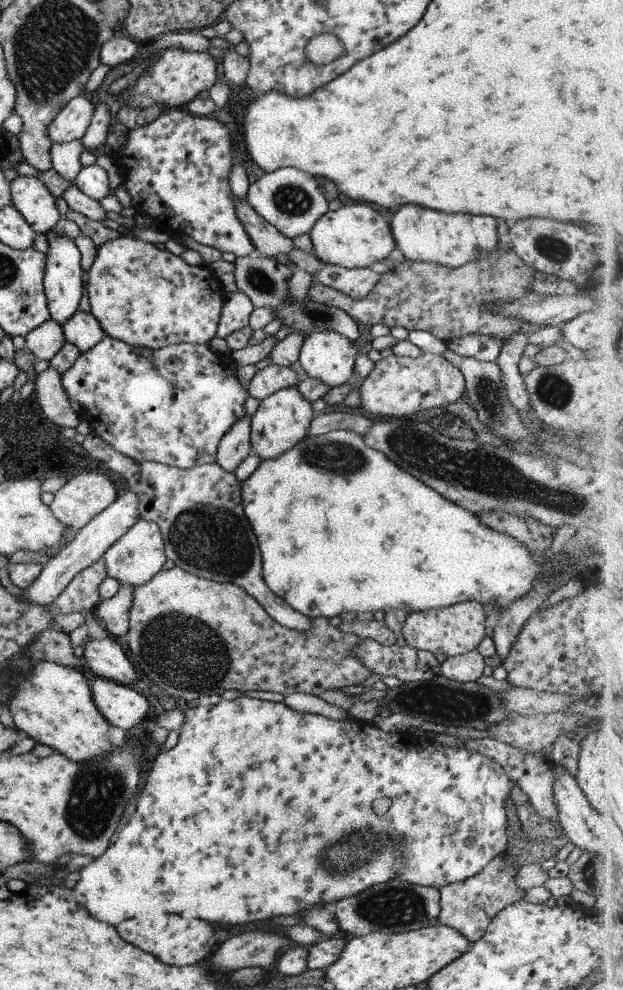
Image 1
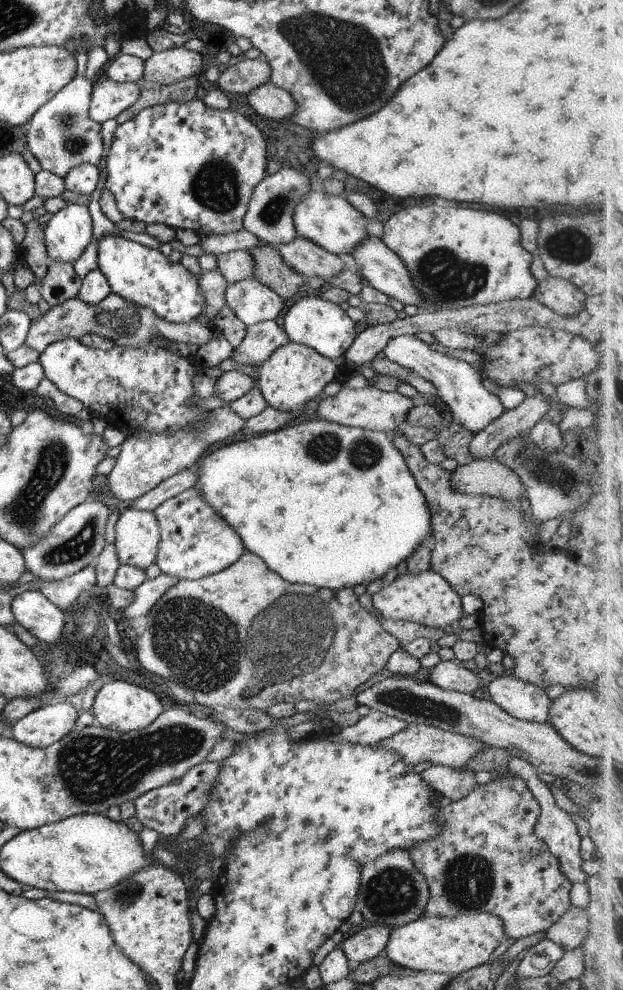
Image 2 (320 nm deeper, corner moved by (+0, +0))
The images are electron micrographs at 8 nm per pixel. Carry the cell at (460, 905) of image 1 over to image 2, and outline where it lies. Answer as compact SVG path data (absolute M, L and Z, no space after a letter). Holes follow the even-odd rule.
M497 767L491 770L495 776L487 783L476 784L472 789L468 790L466 795L459 797L453 801L447 800L442 803L434 816L434 822L438 825L439 832L424 841L417 841L407 850L411 857L411 862L416 870L423 875L428 888L428 901L422 910L423 916L437 917L437 916L454 916L454 915L472 915L475 913L488 912L498 916L504 924L504 931L506 932L505 939L508 938L523 938L529 934L540 930L547 930L554 922L559 920L559 917L570 907L569 891L571 883L561 874L559 863L549 849L541 842L534 834L533 829L540 815L540 808L527 788L526 782L521 778L507 771L505 767Z

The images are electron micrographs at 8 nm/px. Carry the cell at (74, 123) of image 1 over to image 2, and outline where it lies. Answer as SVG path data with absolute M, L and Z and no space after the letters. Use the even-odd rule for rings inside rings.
M101 75L93 82L88 115L101 124L129 108L139 96L137 83L118 83Z

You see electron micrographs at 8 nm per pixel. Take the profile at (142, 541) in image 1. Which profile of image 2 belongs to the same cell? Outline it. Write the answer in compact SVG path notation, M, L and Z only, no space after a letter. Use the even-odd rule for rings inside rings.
M131 507L116 518L112 543L120 564L145 570L154 563L159 539L158 522L153 511Z

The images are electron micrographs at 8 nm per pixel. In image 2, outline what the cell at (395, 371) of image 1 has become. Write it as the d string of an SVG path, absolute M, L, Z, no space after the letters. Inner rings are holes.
M373 386L356 389L341 387L335 395L318 400L315 414L322 421L337 423L346 427L383 431L389 435L395 427L404 425L406 412L415 403L418 403L417 399L403 397L393 391L382 391Z

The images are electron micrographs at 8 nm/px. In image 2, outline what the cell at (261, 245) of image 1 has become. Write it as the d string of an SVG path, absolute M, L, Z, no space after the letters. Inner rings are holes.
M295 236L292 241L278 247L278 251L280 258L305 279L321 278L325 282L344 270L339 256L301 237Z

